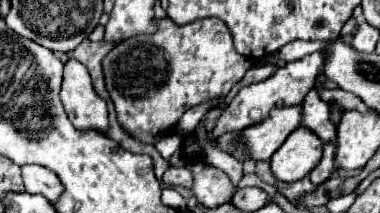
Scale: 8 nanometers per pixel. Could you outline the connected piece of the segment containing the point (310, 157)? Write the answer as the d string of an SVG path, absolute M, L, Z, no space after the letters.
M306 126L286 138L286 142L274 152L272 172L282 182L296 182L310 174L310 170L322 158L324 142Z

